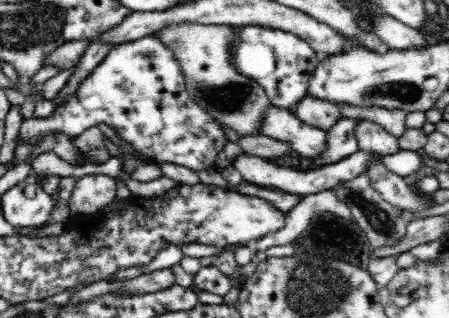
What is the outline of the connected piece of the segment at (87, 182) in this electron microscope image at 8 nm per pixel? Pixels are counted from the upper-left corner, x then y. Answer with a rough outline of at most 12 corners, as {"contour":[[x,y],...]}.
{"contour":[[85,175],[67,205],[71,216],[96,213],[116,198],[117,180]]}

